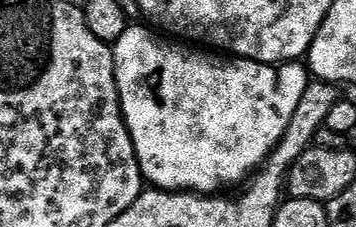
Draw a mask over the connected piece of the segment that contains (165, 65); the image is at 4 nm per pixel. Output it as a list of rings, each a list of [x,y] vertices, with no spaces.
[[[138,25],[127,26],[125,33],[112,44],[112,50],[114,76],[118,86],[122,115],[126,119],[126,127],[130,130],[130,136],[134,142],[134,152],[142,170],[143,180],[164,191],[185,191],[187,193],[218,193],[221,192],[218,191],[221,187],[226,187],[229,183],[238,183],[241,179],[249,180],[266,162],[266,158],[262,156],[262,143],[254,143],[254,67],[258,63],[251,59],[223,57],[221,54],[211,53],[206,49],[195,49],[193,46],[171,41],[155,33],[149,26],[146,26],[147,28],[134,26]]]

